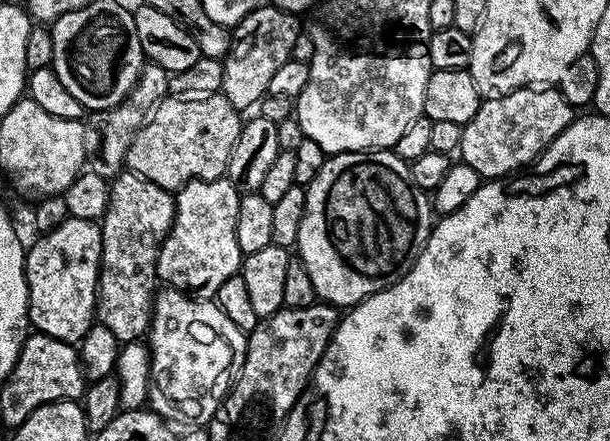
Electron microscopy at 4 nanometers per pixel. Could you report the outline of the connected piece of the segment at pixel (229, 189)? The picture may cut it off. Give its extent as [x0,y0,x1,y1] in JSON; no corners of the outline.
[158,178,244,298]

